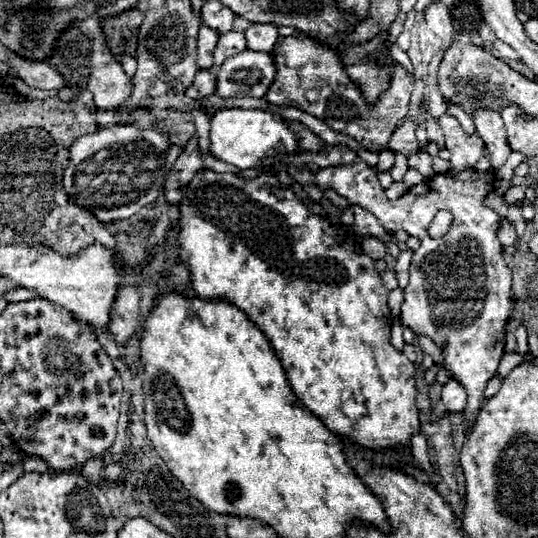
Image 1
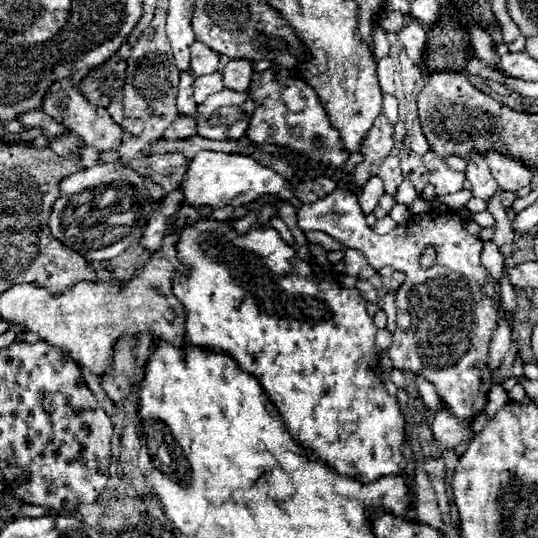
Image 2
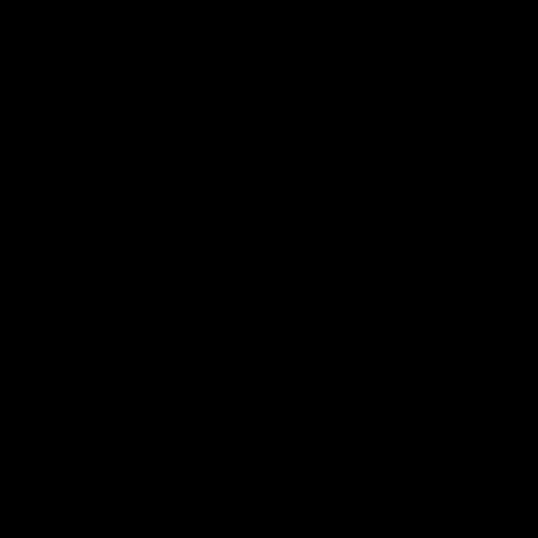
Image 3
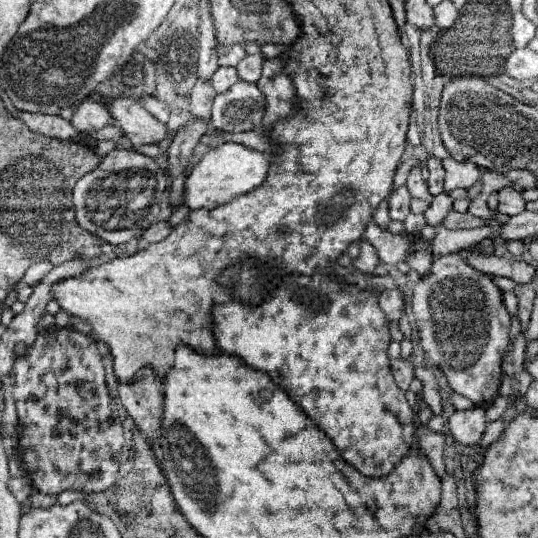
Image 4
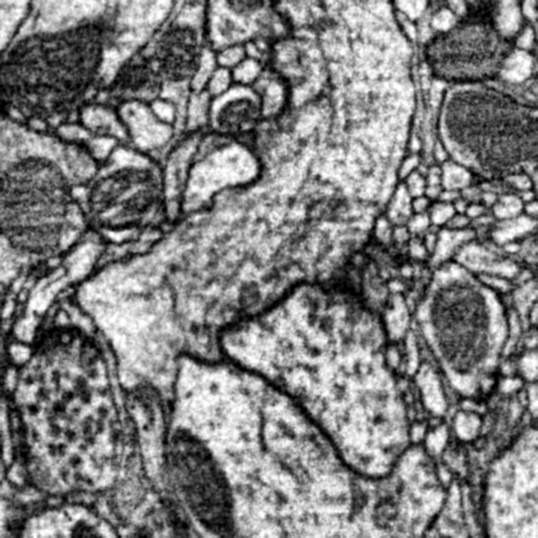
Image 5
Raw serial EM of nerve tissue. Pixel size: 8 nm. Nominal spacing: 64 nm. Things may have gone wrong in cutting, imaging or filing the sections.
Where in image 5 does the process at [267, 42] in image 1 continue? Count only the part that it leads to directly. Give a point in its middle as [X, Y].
[246, 73]

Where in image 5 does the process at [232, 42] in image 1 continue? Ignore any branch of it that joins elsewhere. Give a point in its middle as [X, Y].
[222, 80]

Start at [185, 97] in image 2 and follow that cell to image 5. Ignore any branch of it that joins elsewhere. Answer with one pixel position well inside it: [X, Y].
[199, 110]

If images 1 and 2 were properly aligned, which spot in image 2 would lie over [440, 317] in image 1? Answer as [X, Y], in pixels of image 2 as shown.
[429, 350]

